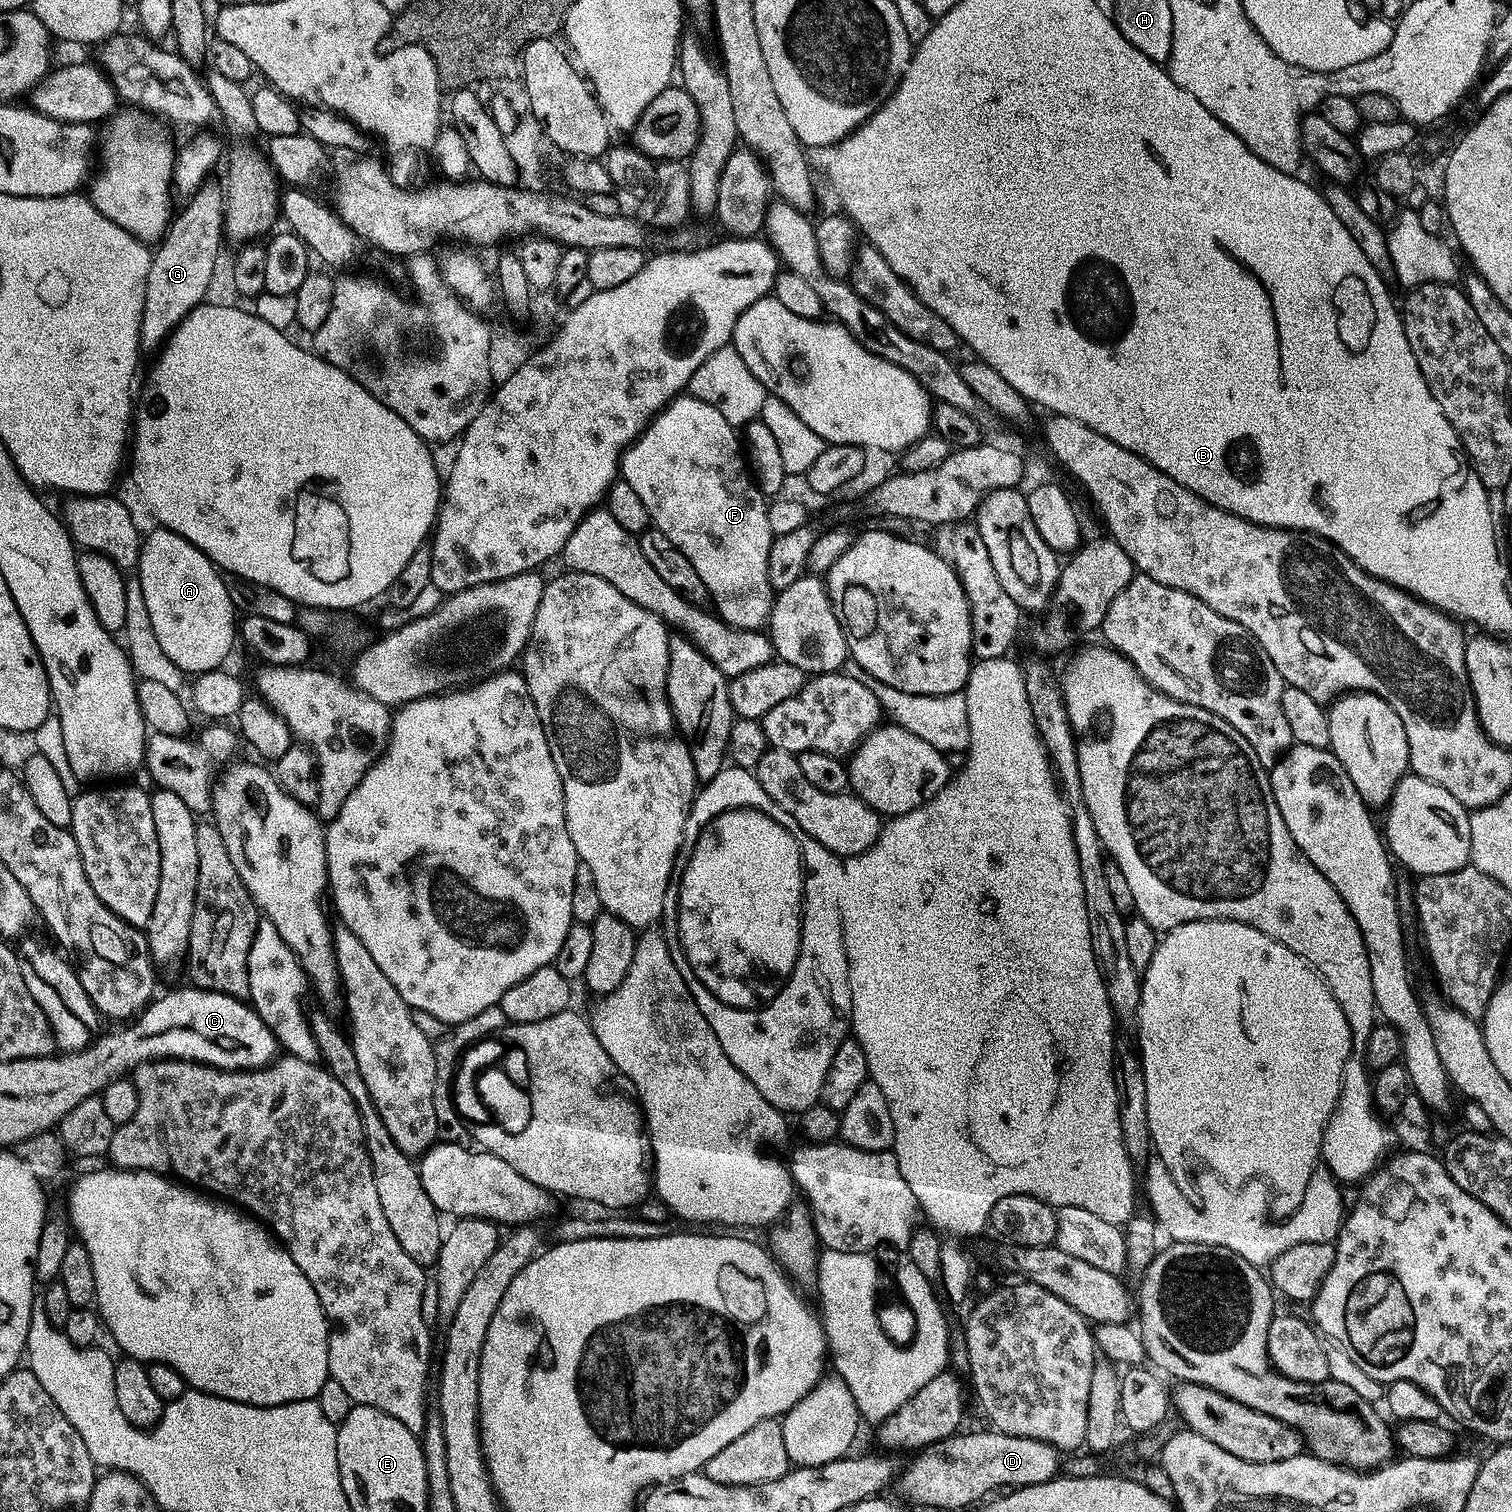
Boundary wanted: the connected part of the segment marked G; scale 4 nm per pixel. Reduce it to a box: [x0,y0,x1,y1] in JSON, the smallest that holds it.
[140,182,226,353]

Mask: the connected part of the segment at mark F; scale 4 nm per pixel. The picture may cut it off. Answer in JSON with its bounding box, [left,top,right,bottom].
[622,394,774,632]

